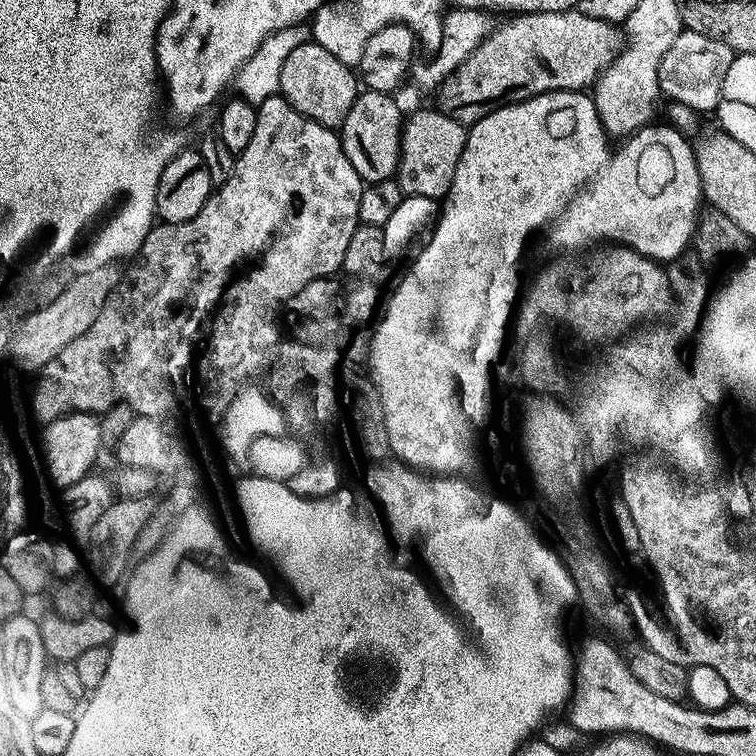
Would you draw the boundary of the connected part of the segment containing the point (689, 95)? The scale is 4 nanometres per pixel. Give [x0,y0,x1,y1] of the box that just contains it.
[659,31,736,113]

